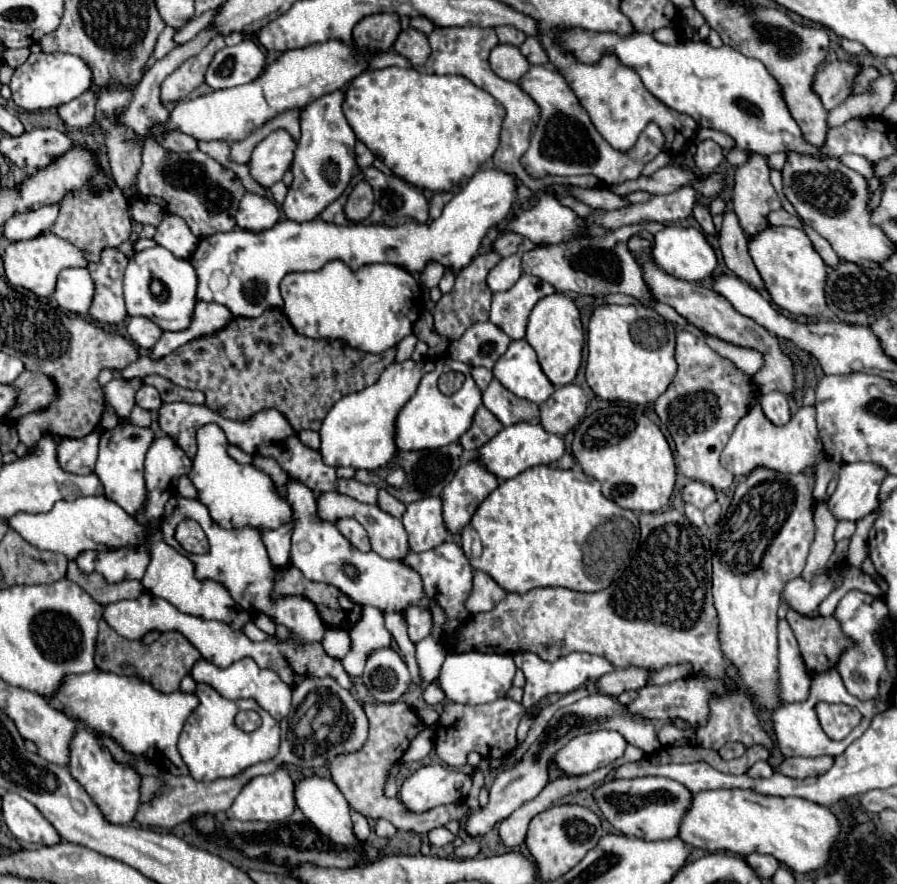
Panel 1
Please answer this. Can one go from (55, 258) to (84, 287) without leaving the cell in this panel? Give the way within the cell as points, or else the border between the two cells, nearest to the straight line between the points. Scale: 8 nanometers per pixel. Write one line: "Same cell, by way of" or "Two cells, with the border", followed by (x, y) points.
Two cells, with the border (52, 299), (53, 294), (56, 292), (59, 274), (61, 274), (63, 270), (69, 268), (88, 268)

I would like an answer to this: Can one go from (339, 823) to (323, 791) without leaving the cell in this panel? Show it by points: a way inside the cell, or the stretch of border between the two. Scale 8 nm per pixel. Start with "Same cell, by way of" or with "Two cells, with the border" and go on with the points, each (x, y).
Same cell, by way of (326, 808)

